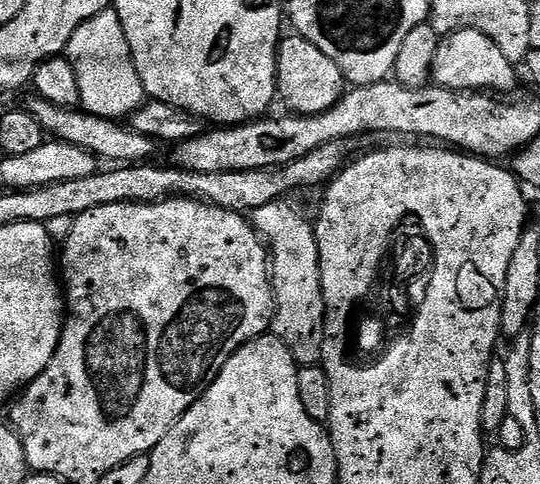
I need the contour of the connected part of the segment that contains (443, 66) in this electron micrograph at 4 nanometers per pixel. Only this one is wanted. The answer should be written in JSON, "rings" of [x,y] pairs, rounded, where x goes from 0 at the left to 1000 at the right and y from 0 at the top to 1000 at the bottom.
{"rings":[[[878,60],[848,62],[843,70],[824,72],[813,85],[800,161],[809,176],[826,178],[831,186],[937,190],[930,186],[944,186],[959,169],[959,153],[952,145],[957,145],[954,130],[944,128],[941,116],[933,116],[933,107],[926,107],[926,99],[919,99],[919,91],[911,91],[911,83],[904,83],[904,74],[896,74],[896,66],[881,66]]]}

